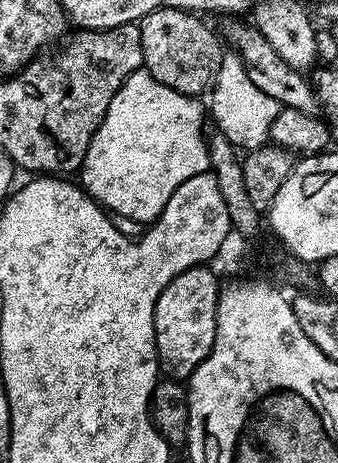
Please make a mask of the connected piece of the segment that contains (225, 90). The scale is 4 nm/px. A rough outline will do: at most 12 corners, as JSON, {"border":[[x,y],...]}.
{"border":[[225,56],[214,90],[219,136],[265,148],[282,106]]}

